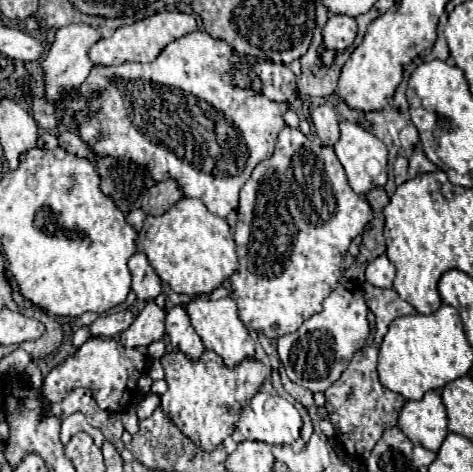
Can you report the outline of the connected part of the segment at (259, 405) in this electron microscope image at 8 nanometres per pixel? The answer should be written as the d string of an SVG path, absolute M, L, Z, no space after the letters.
M258 391L252 401L240 409L236 427L246 439L290 445L300 435L302 417L284 397Z

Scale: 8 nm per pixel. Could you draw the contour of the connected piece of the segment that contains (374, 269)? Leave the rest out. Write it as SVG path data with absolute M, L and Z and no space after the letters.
M380 255L366 267L366 281L374 287L392 287L392 281L396 277L396 267L390 263L386 255Z

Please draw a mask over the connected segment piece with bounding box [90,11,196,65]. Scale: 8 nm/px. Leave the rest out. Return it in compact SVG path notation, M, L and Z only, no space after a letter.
M164 11L164 13L154 13L142 21L136 21L132 25L118 27L112 37L100 39L90 47L90 59L94 65L122 65L128 61L138 61L138 63L150 63L154 61L160 51L174 39L190 33L196 29L196 19L188 13L180 11Z

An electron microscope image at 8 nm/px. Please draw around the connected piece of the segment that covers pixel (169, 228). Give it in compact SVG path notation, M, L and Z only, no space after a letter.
M182 197L162 215L148 215L138 235L138 249L146 253L158 277L176 293L206 295L238 267L236 243L226 219L212 215L200 199Z

